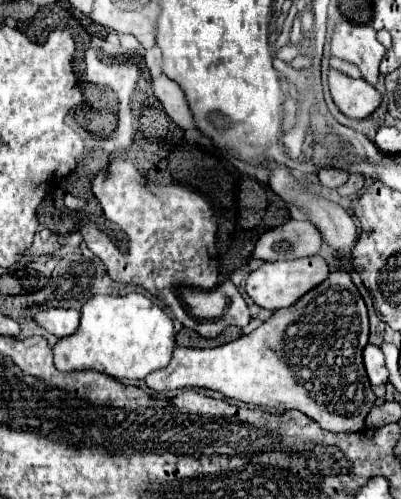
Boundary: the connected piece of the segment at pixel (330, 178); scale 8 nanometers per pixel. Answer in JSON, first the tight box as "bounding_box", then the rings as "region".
{"bounding_box":[318,169,348,189],"region":[[[320,169],[318,171],[318,177],[320,177],[320,183],[324,187],[330,187],[330,189],[336,189],[340,185],[344,185],[344,181],[348,181],[348,175],[346,171],[342,169]]]}

